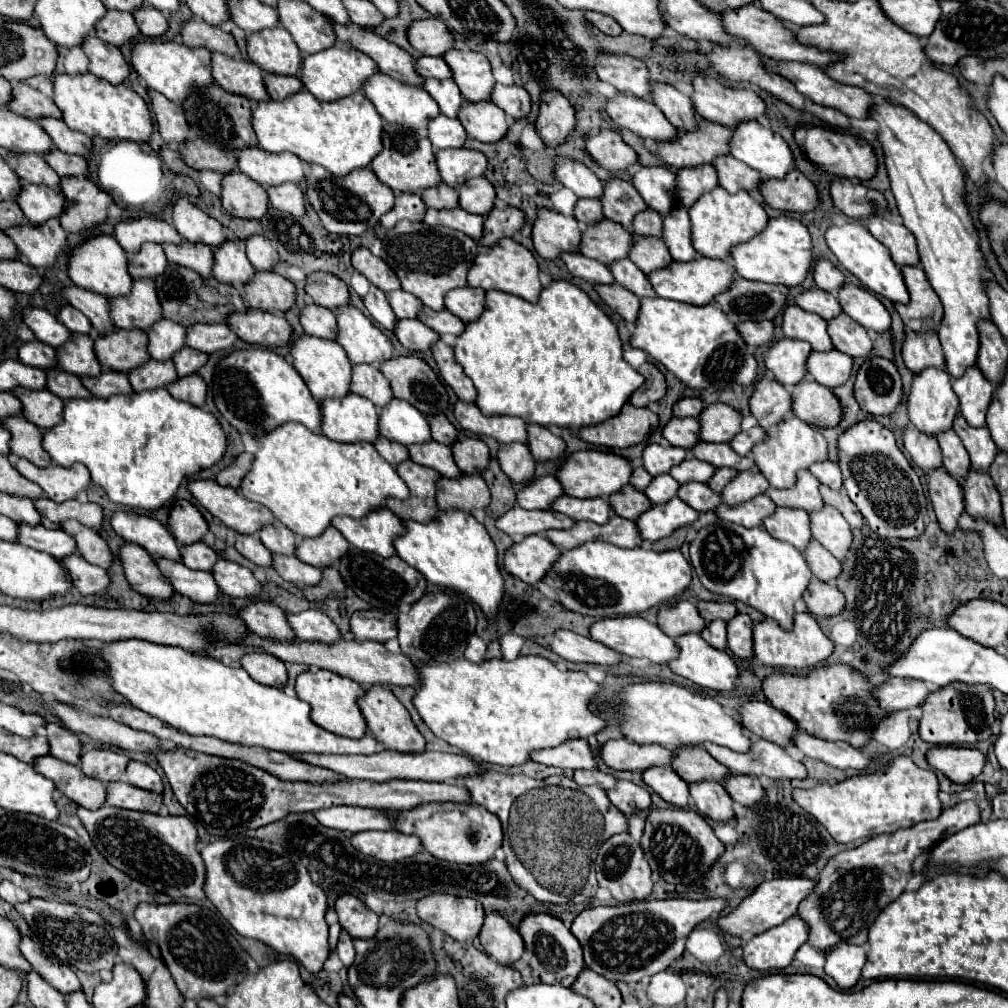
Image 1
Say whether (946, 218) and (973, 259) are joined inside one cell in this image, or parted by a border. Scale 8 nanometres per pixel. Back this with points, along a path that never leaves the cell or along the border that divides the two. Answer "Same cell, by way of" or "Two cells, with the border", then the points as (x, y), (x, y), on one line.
Same cell, by way of (959, 227)

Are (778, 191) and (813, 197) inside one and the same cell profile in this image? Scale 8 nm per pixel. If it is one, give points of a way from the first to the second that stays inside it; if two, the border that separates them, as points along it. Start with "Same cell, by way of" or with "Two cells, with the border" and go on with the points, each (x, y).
Same cell, by way of (801, 190)

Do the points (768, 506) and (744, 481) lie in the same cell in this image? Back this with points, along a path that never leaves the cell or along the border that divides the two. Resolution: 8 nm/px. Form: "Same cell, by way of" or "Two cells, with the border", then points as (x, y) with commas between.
Two cells, with the border (722, 501), (729, 506), (736, 506), (765, 493)

